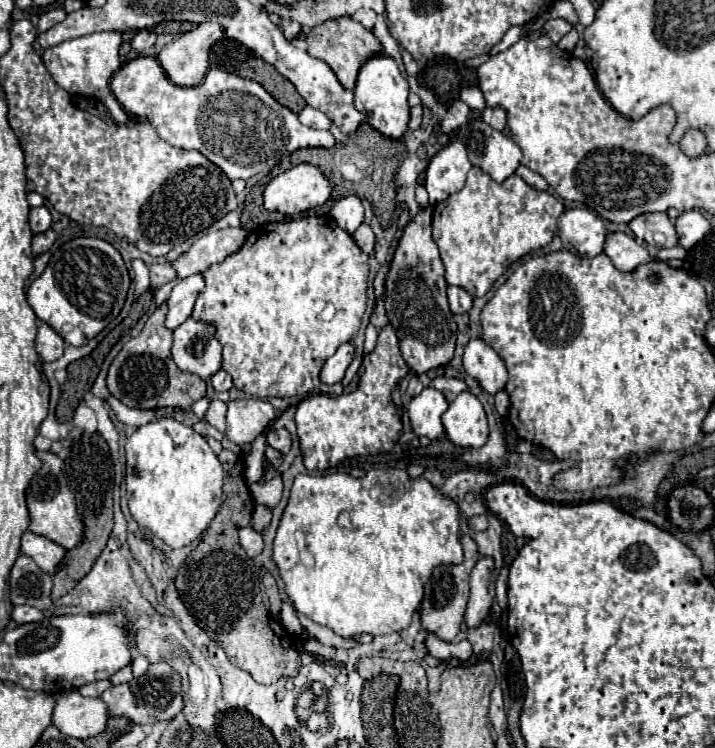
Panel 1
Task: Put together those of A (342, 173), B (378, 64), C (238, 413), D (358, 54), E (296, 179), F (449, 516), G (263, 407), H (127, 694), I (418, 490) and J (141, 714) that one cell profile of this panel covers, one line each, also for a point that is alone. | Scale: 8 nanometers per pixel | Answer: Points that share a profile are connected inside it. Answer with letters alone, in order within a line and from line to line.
A
B
C G
D
E
F I
H J

